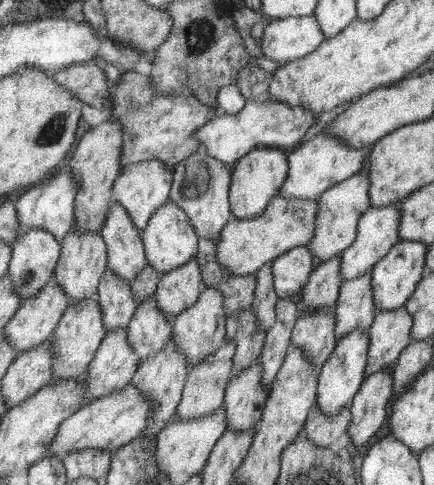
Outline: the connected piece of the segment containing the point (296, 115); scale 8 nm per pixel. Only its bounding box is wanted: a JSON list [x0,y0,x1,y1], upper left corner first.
[196,100,318,169]

